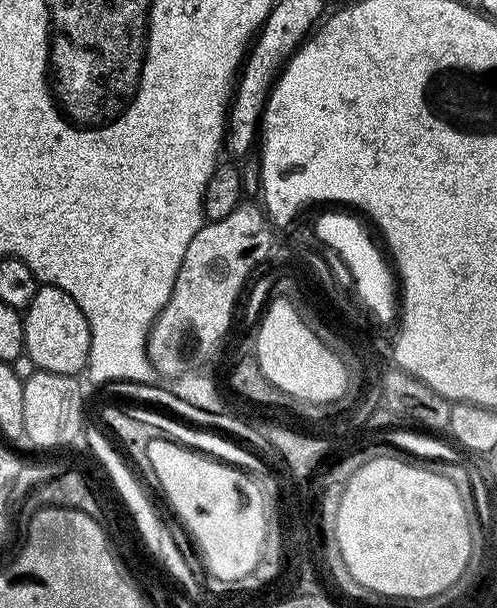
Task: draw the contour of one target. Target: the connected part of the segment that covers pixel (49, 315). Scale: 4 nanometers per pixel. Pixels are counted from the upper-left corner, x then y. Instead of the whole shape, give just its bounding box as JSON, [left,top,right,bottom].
[24,284,91,376]

